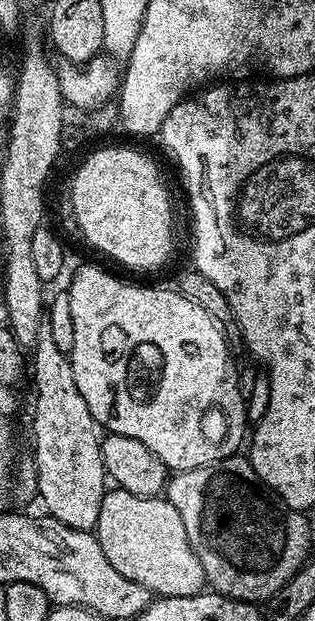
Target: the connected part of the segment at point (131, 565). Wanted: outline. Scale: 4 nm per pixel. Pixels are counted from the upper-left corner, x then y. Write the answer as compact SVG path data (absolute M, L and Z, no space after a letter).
M117 487L102 496L96 536L104 556L124 579L148 587L158 597L187 597L207 588L204 567L188 543L184 519L165 496L137 497Z

